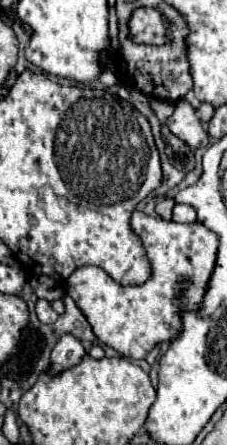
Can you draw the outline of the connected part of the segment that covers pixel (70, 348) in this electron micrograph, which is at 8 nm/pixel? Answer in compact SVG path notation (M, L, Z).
M64 335L52 349L48 373L56 375L56 373L62 373L64 369L72 369L72 365L78 365L84 359L84 355L86 355L86 351L84 351L82 343L78 339L74 339L72 335Z

